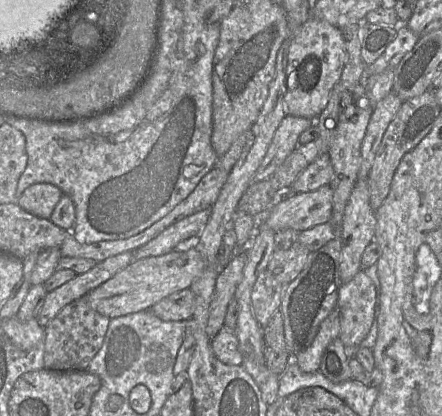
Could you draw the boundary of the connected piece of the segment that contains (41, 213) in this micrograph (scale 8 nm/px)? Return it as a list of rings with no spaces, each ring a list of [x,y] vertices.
[[[36,183],[27,187],[16,204],[39,218],[49,219],[63,192],[49,183]]]

